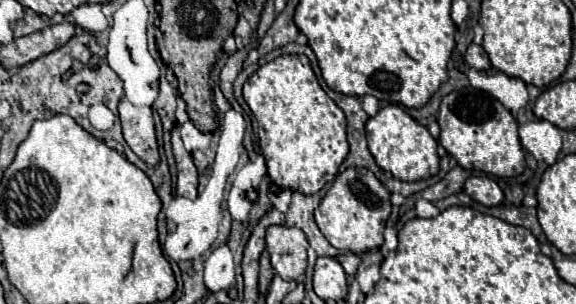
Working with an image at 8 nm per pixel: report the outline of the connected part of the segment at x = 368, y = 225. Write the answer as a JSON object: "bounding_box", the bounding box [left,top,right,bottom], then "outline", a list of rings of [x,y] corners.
{"bounding_box":[315,168,389,254],"outline":[[[347,168],[335,178],[333,186],[317,206],[315,222],[331,246],[353,254],[363,254],[383,244],[383,230],[389,214],[389,192],[375,178],[375,174],[367,168]]]}

